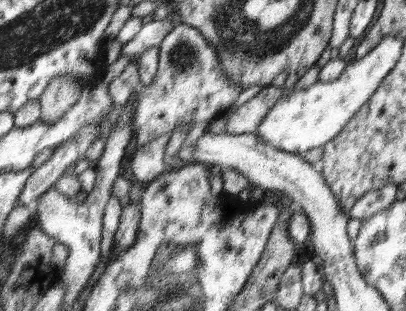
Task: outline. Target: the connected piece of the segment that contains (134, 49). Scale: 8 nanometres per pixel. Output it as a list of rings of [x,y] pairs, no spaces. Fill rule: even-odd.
[[[165,18],[161,21],[152,20],[144,24],[140,31],[134,35],[133,39],[123,44],[121,55],[118,51],[117,57],[130,56],[132,59],[138,57],[146,49],[152,46],[159,46],[161,41],[176,27],[181,21],[174,21]]]

